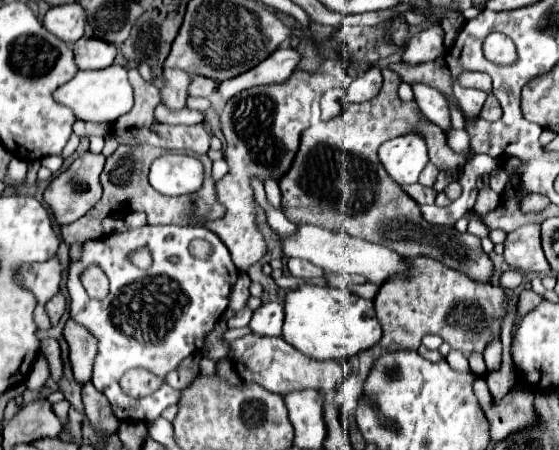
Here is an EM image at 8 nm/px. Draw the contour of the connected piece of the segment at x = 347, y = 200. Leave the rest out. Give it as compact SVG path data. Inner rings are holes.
M388 68L381 71L383 86L372 101L346 103L338 117L320 121L302 131L300 149L294 157L294 163L278 181L282 191L280 207L284 215L290 221L310 223L326 229L332 229L334 223L334 229L390 247L392 251L400 253L400 257L434 257L444 265L466 273L478 283L490 283L494 265L482 251L480 237L460 233L458 241L458 231L454 227L436 227L424 221L418 203L406 195L400 185L382 169L378 161L378 147L392 137L404 135L406 131L418 132L424 137L430 162L440 171L461 170L467 159L448 146L443 131L423 116L416 101L400 101L397 89L401 80L398 74Z

